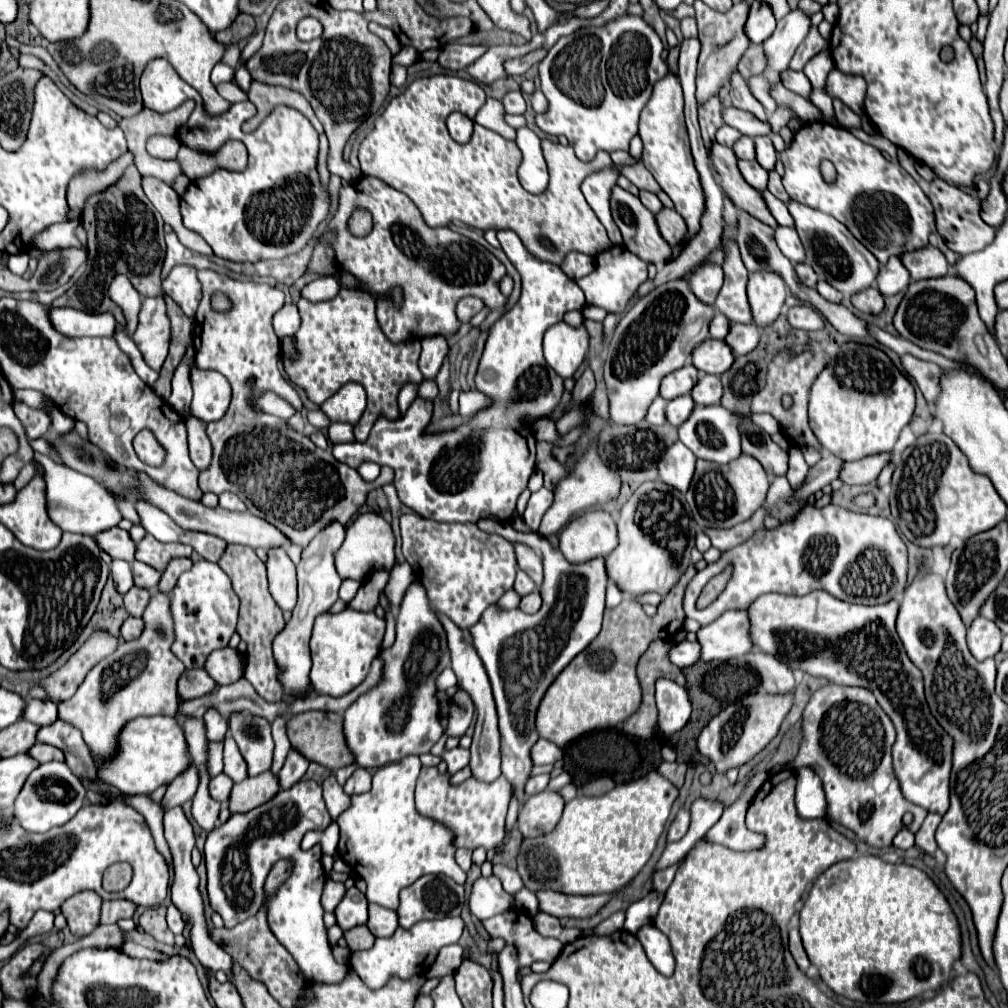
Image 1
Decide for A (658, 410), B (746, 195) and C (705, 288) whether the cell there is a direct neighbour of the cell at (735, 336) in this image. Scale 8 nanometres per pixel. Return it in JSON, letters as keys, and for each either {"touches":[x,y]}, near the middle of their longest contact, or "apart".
{"A":"apart","B":"apart","C":"apart"}

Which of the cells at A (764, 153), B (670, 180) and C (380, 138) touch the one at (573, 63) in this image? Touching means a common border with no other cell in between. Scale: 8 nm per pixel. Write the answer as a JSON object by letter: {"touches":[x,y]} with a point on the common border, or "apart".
{"A":"apart","B":{"touches":[648,102]},"C":{"touches":[575,153]}}

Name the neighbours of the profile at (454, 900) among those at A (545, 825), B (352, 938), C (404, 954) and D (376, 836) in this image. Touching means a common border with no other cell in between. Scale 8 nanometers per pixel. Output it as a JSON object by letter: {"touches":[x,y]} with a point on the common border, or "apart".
{"A":"apart","B":"apart","C":{"touches":[427,919]},"D":{"touches":[421,877]}}

